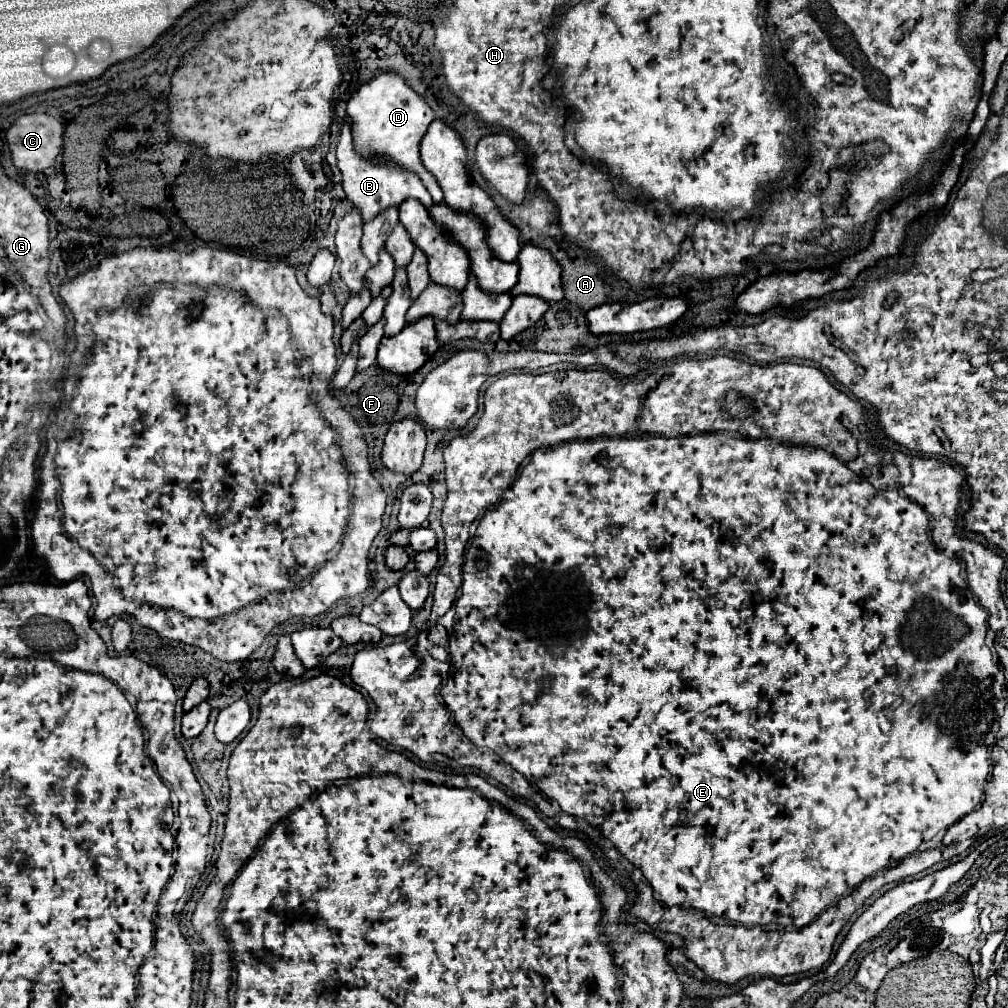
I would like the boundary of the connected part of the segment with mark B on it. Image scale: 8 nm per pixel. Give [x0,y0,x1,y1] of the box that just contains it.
[337,121,433,223]

